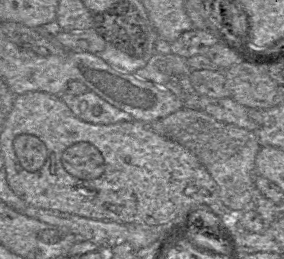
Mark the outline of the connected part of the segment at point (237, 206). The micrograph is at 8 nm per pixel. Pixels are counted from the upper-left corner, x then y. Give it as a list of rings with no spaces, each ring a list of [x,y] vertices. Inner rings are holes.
[[[182,108],[149,123],[157,134],[192,152],[219,187],[219,199],[226,215],[240,214],[251,206],[256,174],[255,159],[260,144],[253,131],[218,121],[200,109]]]

